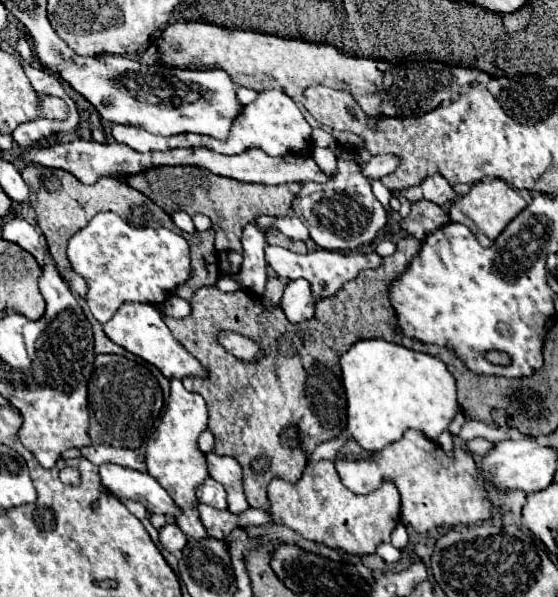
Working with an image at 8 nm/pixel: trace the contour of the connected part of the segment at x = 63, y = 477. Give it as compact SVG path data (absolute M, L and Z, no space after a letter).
M66 467L60 471L60 480L67 485L78 485L80 474L76 468Z

